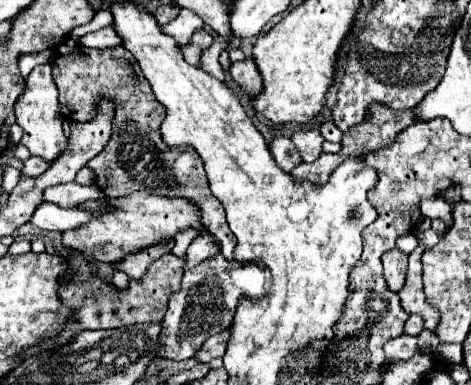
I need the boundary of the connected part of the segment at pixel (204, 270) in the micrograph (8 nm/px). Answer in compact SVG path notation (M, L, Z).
M221 251L201 261L195 269L183 273L181 289L169 297L169 309L163 317L161 333L161 339L165 339L165 355L161 357L173 361L195 357L203 341L233 323L233 315L241 299L257 299L263 295L263 267L259 267L257 263L239 263L235 259L229 261Z

